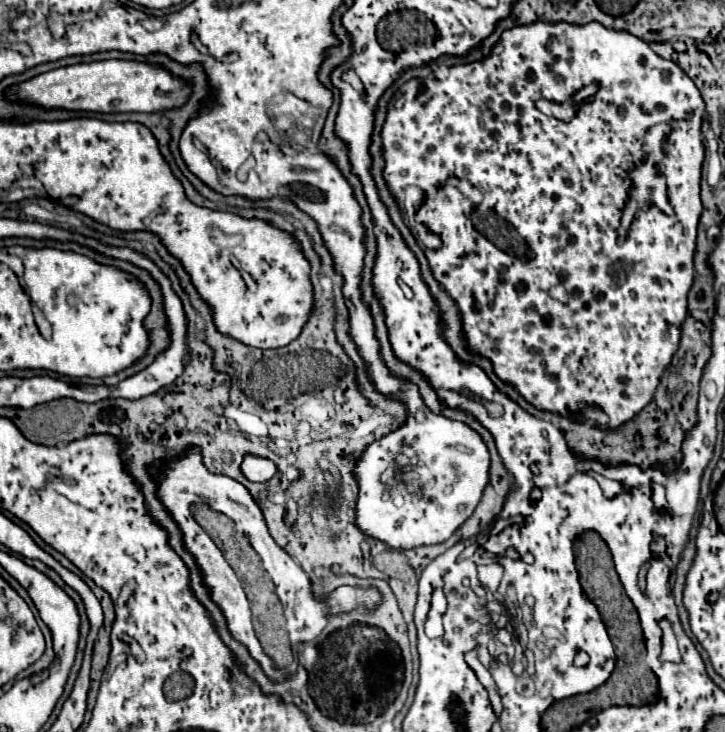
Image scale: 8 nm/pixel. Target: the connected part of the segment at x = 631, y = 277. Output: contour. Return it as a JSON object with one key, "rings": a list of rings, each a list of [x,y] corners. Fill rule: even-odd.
{"rings":[[[527,23],[527,25],[517,25],[513,29],[507,29],[501,33],[501,39],[495,43],[495,47],[491,49],[491,53],[487,57],[483,57],[481,61],[461,63],[461,65],[449,67],[449,77],[443,79],[443,83],[439,83],[435,77],[409,79],[405,83],[405,105],[401,109],[387,113],[383,129],[381,129],[383,159],[385,159],[383,178],[396,200],[399,203],[404,200],[400,205],[404,222],[410,228],[417,243],[422,248],[426,248],[425,256],[428,262],[435,263],[431,267],[433,277],[441,283],[441,287],[449,293],[449,297],[459,307],[459,315],[461,315],[461,323],[463,323],[461,337],[465,341],[465,347],[471,355],[489,359],[493,365],[493,373],[501,381],[515,385],[515,389],[521,393],[521,397],[527,403],[531,403],[535,409],[551,411],[551,413],[557,413],[563,417],[565,415],[571,417],[575,413],[581,413],[583,407],[595,405],[595,407],[605,411],[605,415],[611,419],[613,427],[619,427],[627,421],[633,421],[637,417],[637,413],[653,401],[657,385],[659,385],[665,369],[669,367],[669,363],[679,347],[681,325],[687,317],[687,293],[691,289],[693,273],[695,273],[693,255],[695,255],[695,241],[697,241],[697,223],[699,223],[699,215],[703,211],[703,205],[699,199],[701,165],[705,159],[705,145],[703,145],[703,137],[701,137],[703,113],[705,113],[705,103],[701,99],[699,89],[673,61],[659,57],[639,37],[635,37],[627,31],[607,29],[601,23],[585,23],[585,25]],[[593,83],[599,85],[599,91],[595,93],[594,97],[579,105],[575,119],[569,123],[559,121],[555,117],[547,117],[535,107],[535,101],[539,97],[561,103],[561,101],[569,99],[575,91],[579,91],[581,87]],[[669,120],[671,120],[673,133],[667,139],[667,157],[663,161],[663,167],[665,167],[665,175],[673,177],[673,179],[669,179],[671,183],[667,183],[667,191],[671,189],[669,191],[669,205],[673,207],[673,215],[665,217],[659,209],[649,207],[645,213],[637,215],[637,219],[631,225],[631,231],[627,233],[627,239],[619,241],[617,229],[620,224],[621,209],[627,205],[627,201],[631,199],[631,193],[633,193],[631,191],[633,179],[631,179],[629,171],[645,161],[641,137],[645,137],[649,127],[669,122]],[[639,255],[643,255],[643,263],[639,263],[639,267],[635,267],[635,259]]]}

